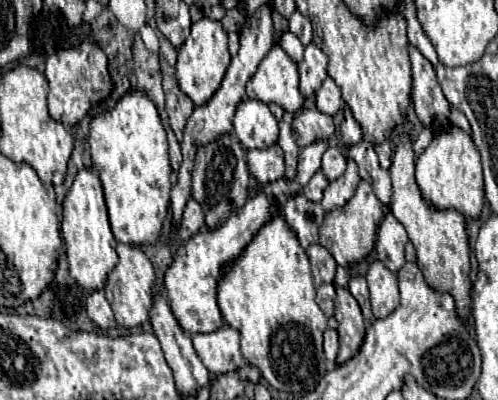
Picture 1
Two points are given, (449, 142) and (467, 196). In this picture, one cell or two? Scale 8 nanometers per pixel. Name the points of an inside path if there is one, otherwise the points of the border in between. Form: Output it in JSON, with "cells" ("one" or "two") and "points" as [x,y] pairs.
{"cells":"one","points":[[444,164]]}

